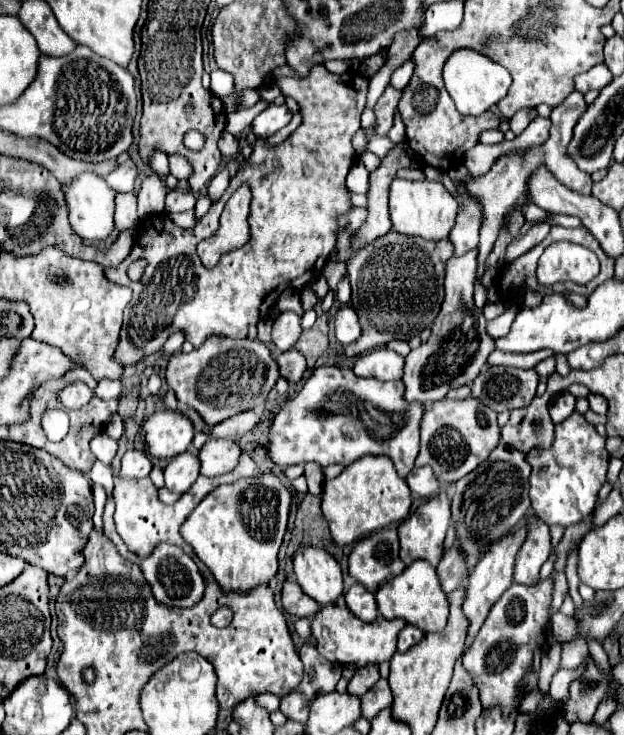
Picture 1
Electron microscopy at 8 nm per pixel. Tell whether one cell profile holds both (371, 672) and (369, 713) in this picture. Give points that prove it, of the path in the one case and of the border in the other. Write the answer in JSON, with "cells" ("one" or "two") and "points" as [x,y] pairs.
{"cells":"two","points":[[360,697],[363,696],[363,694],[366,694],[371,689],[371,686],[374,686],[380,679]]}

